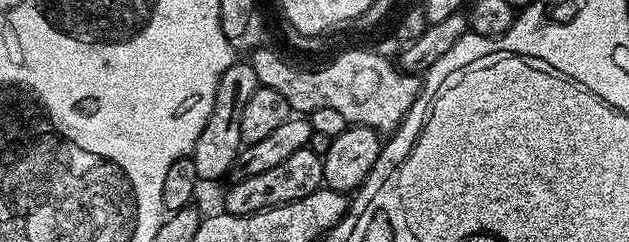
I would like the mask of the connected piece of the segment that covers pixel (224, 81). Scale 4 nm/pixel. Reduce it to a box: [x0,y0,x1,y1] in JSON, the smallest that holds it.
[190,62,261,182]

